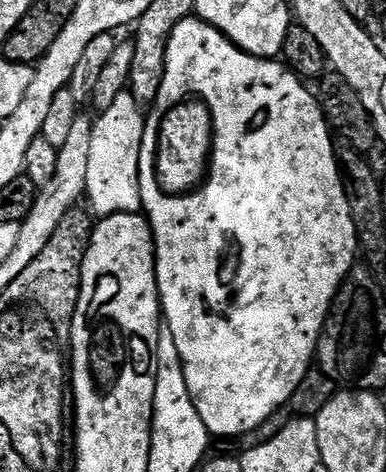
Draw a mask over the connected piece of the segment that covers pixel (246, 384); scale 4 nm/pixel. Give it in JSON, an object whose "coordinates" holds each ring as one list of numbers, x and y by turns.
{"coordinates":[[192,16,181,20,181,24,177,24,169,36,169,44,165,52,165,76,161,80,161,92,157,92,155,101,150,103,149,113,145,118,145,132,143,133,141,160,139,161,139,191,143,201,142,213,151,223,151,231,155,237,155,275,159,285,161,318,169,328,169,332,173,332,173,341,177,344,177,352,181,352,181,364,185,368,185,384,189,384,189,396,193,396,193,404,205,424,208,435,215,438,236,438,245,432,253,432,253,428,265,424,265,420,269,420,269,416,273,416,273,412,284,409,290,403,293,392,297,392,297,384,301,384,301,380,307,375,307,371,312,369,313,363,316,361,319,338,323,335,323,325,327,323,327,313,331,310,331,303,335,301,336,292,339,291,340,286,343,285,348,274,356,265,355,253,358,255,361,250,357,228,353,228,353,216,349,208,347,189,343,186,344,175,341,173,337,157,337,146,331,143,333,131,324,115,318,97,312,91,310,94,303,85,305,85,304,79,284,65,282,61,253,56,234,46,217,28,213,28,209,23,202,22,201,19]]}

